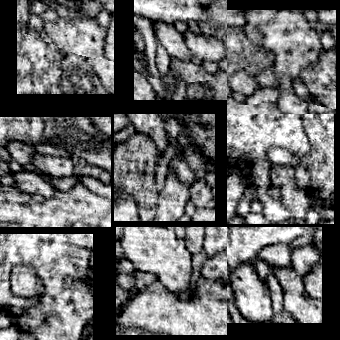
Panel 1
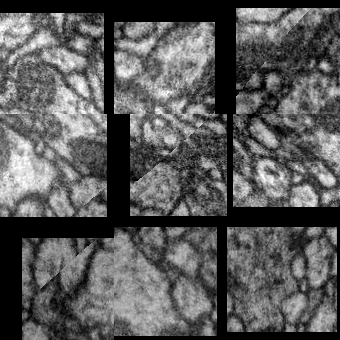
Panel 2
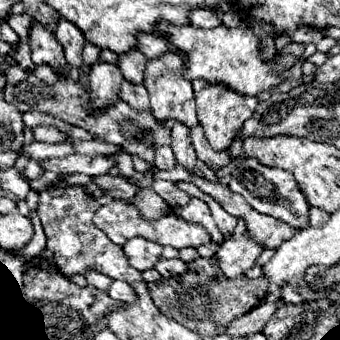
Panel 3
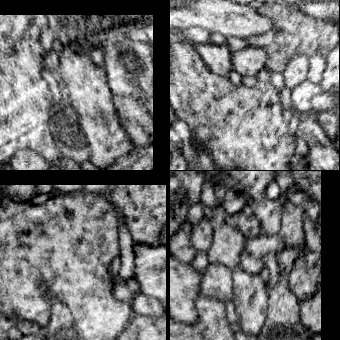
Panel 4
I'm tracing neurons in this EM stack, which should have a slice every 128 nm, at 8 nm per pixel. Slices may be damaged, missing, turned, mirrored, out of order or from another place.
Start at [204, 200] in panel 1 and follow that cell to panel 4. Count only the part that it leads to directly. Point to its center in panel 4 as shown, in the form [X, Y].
[228, 243]

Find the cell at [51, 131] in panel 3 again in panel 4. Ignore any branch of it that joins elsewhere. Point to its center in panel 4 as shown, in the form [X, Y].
[304, 277]

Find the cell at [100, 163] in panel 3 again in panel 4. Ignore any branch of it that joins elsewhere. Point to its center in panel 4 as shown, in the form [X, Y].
[247, 130]

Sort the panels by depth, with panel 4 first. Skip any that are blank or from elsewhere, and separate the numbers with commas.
4, 1, 3, 2

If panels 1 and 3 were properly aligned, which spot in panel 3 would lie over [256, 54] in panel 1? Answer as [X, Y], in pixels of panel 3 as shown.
[168, 304]

